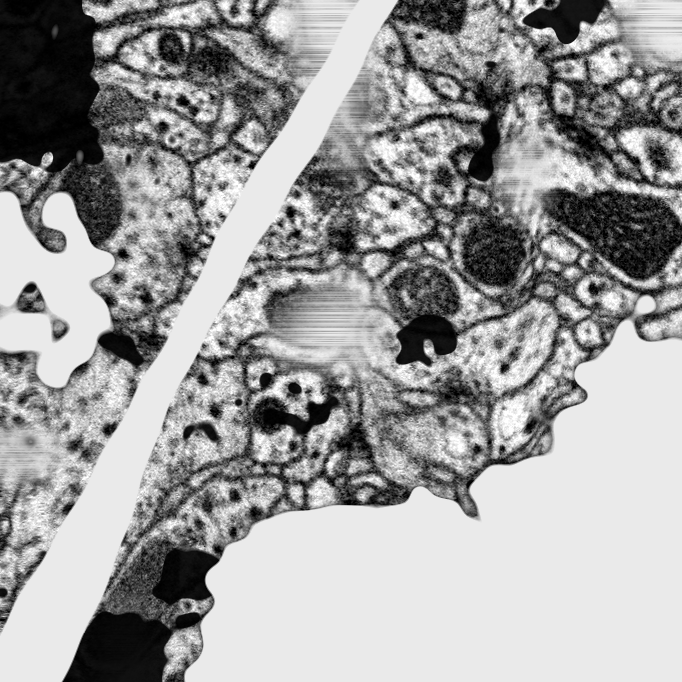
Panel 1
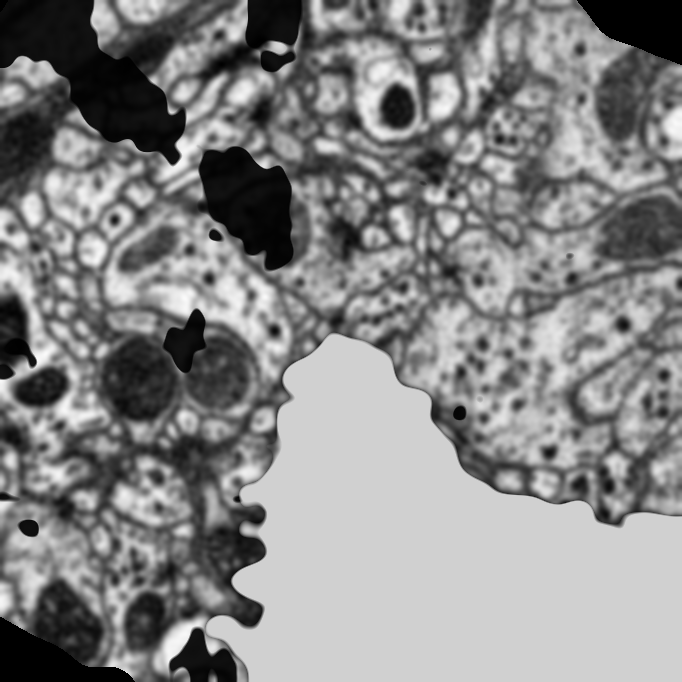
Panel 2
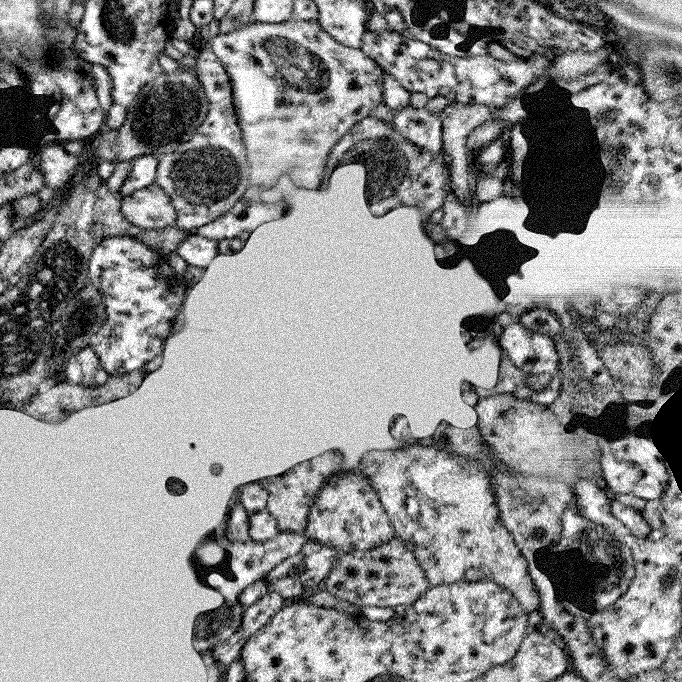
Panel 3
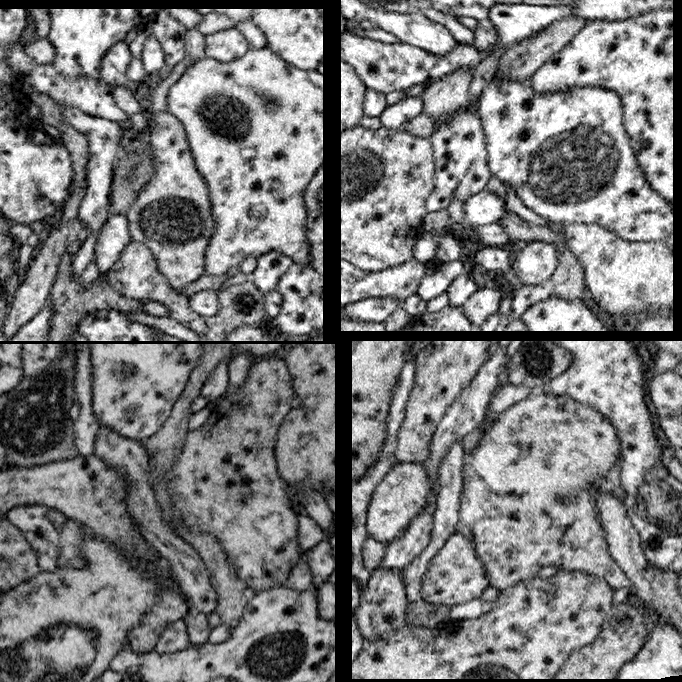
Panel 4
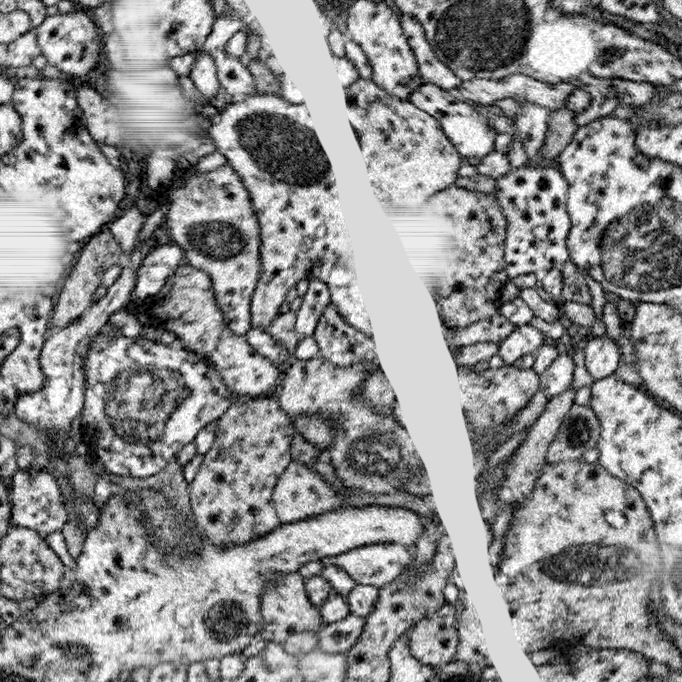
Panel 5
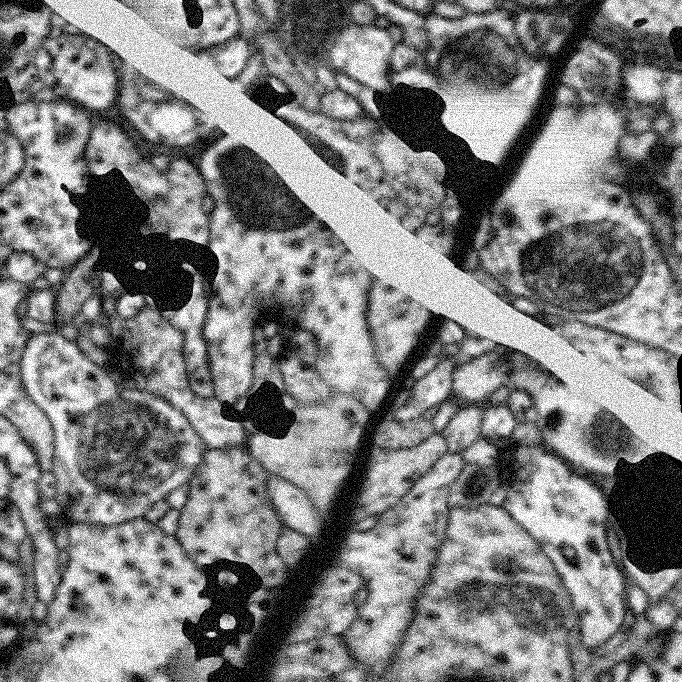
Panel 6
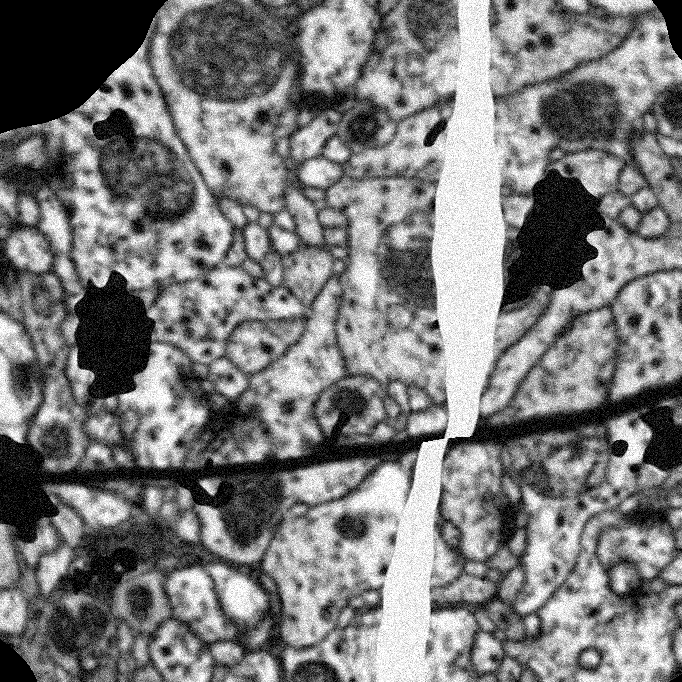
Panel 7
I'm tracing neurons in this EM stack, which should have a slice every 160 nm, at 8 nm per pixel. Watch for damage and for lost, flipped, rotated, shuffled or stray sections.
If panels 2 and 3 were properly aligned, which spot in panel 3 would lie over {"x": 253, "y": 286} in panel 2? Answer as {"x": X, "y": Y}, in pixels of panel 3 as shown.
{"x": 302, "y": 169}

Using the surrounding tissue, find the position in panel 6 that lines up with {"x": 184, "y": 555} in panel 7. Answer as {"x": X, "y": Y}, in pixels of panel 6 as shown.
{"x": 272, "y": 74}

